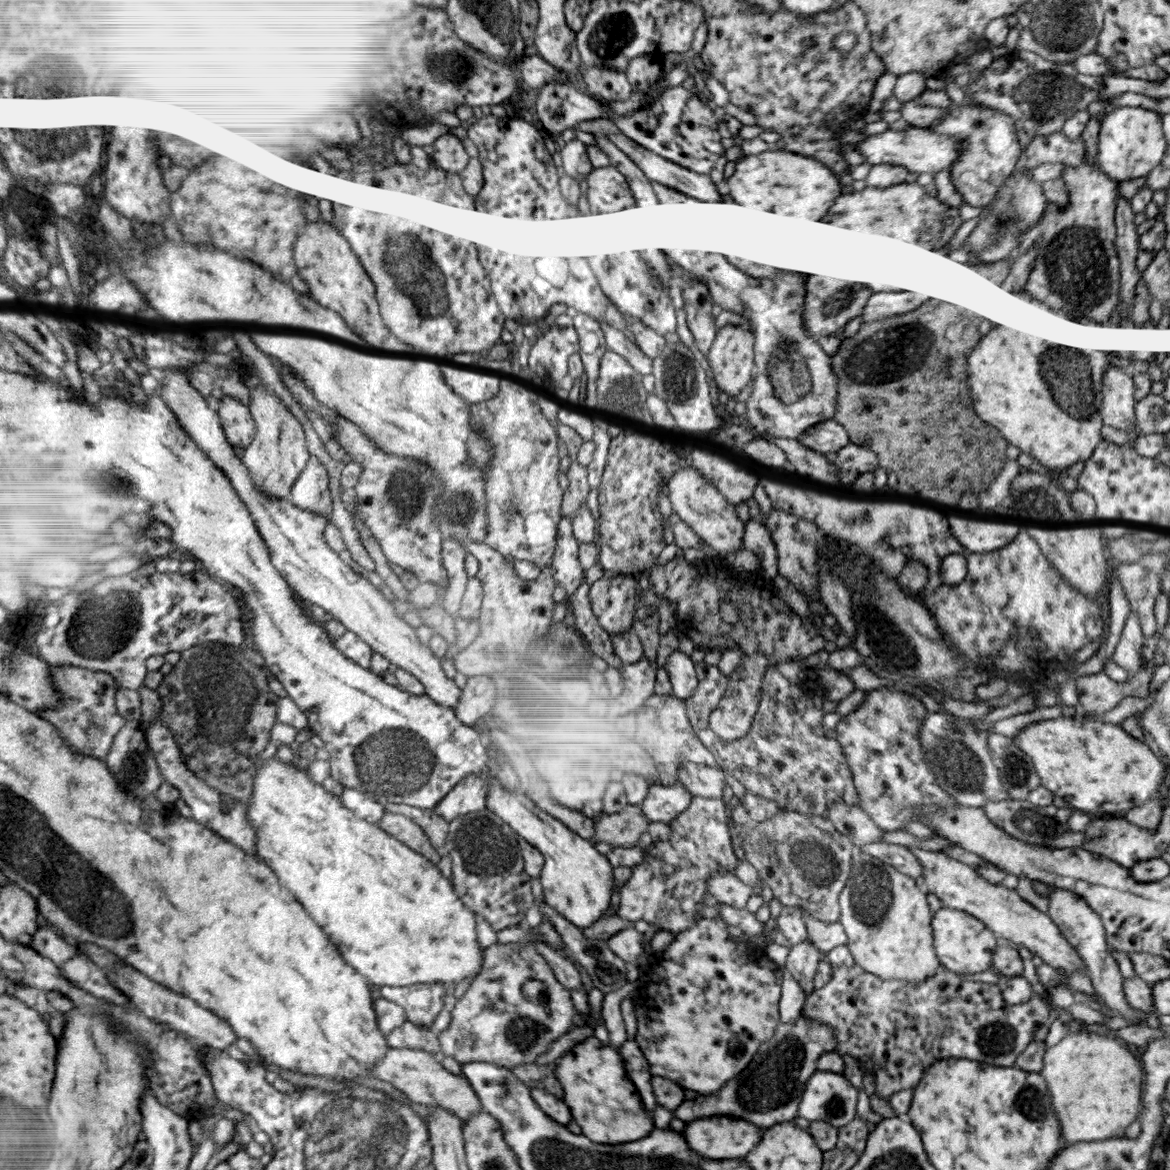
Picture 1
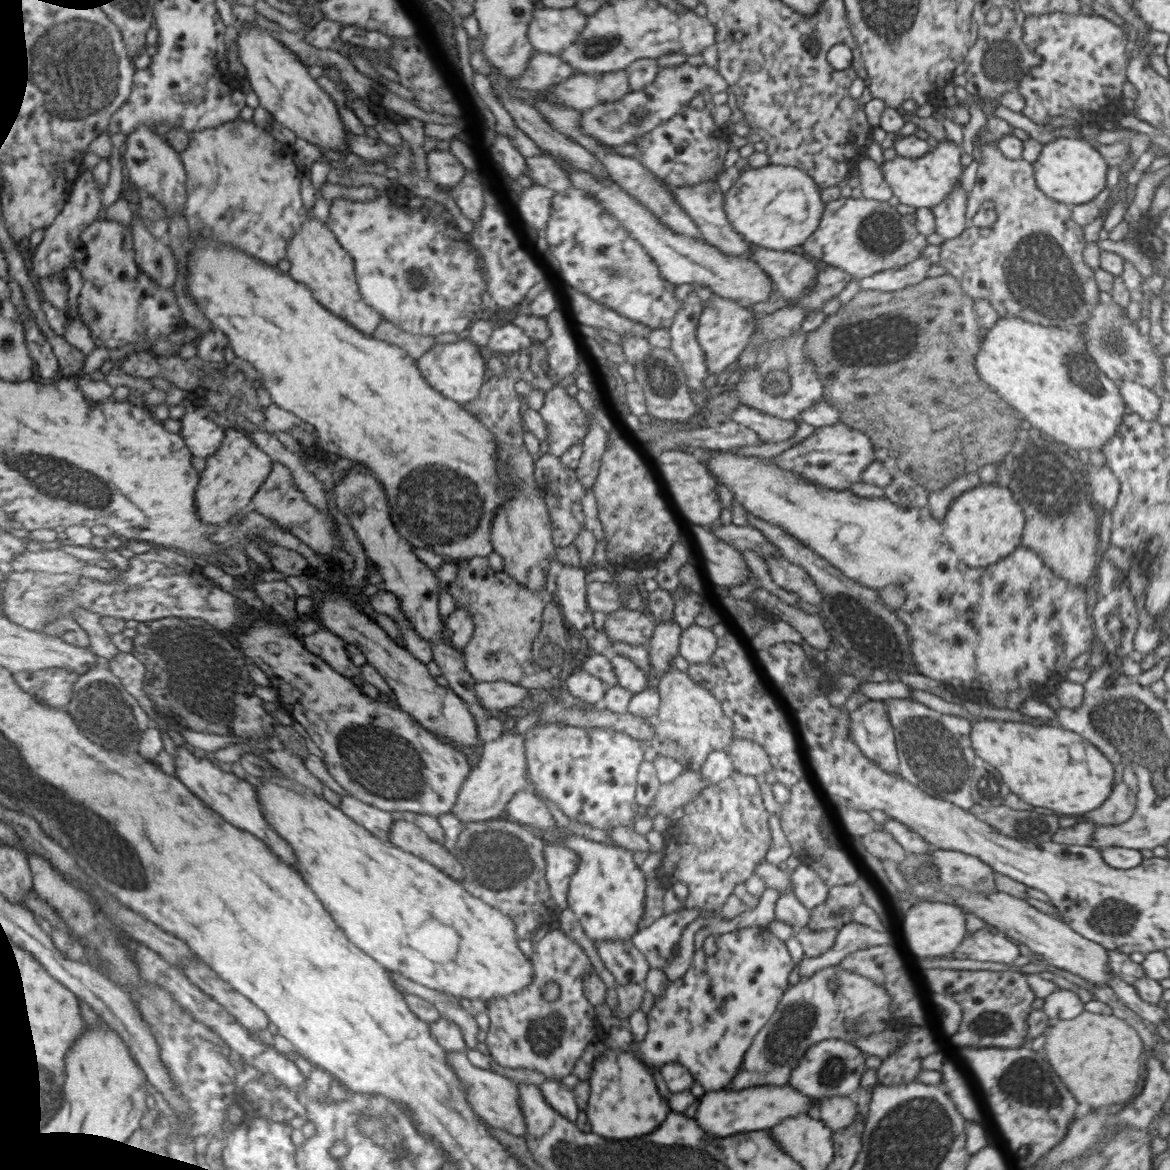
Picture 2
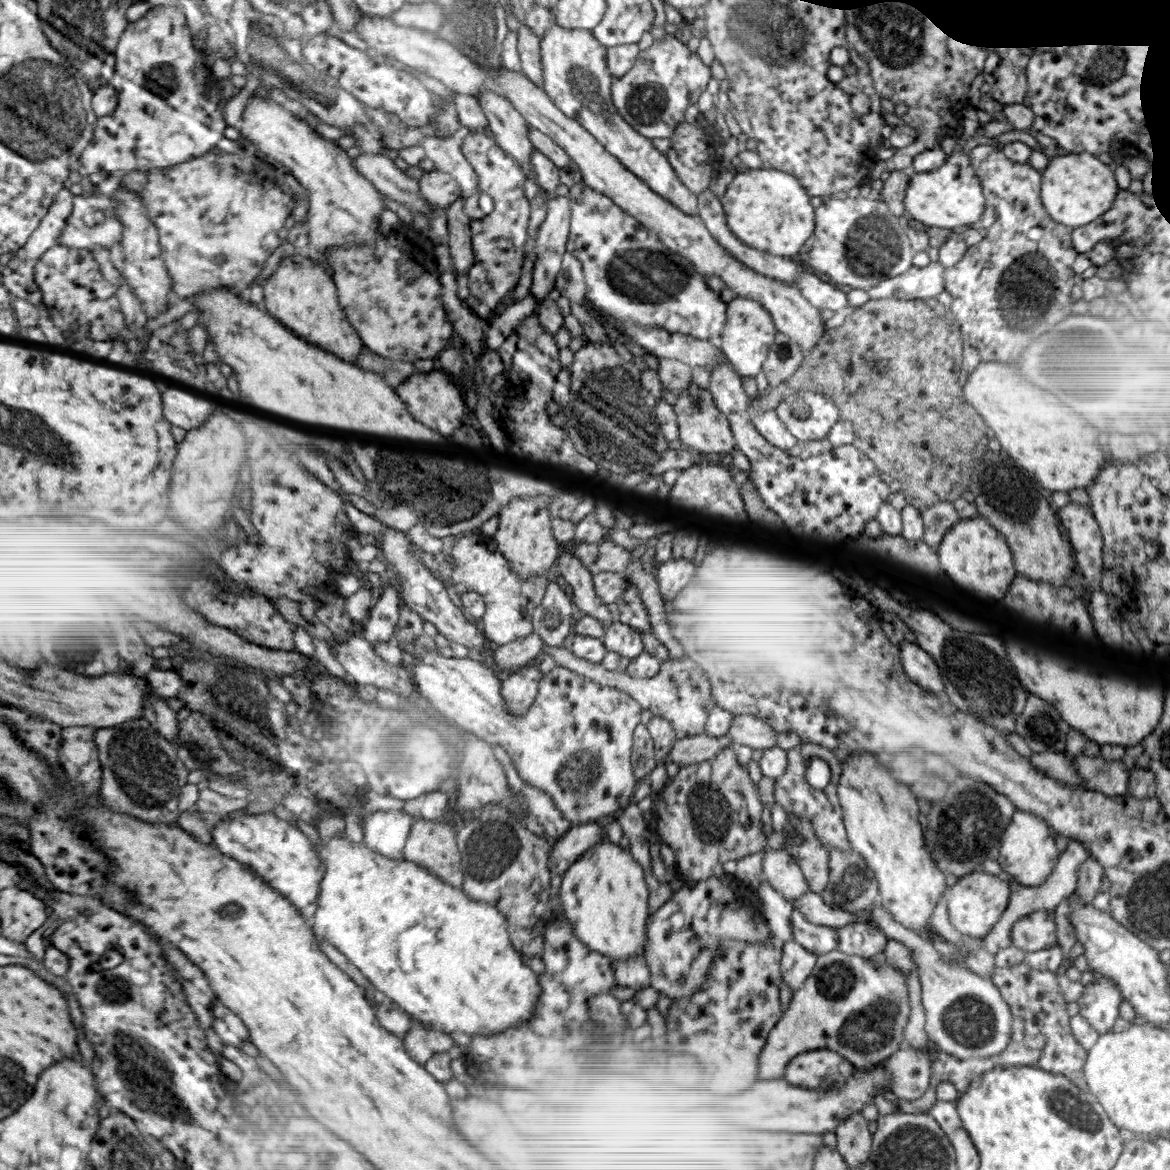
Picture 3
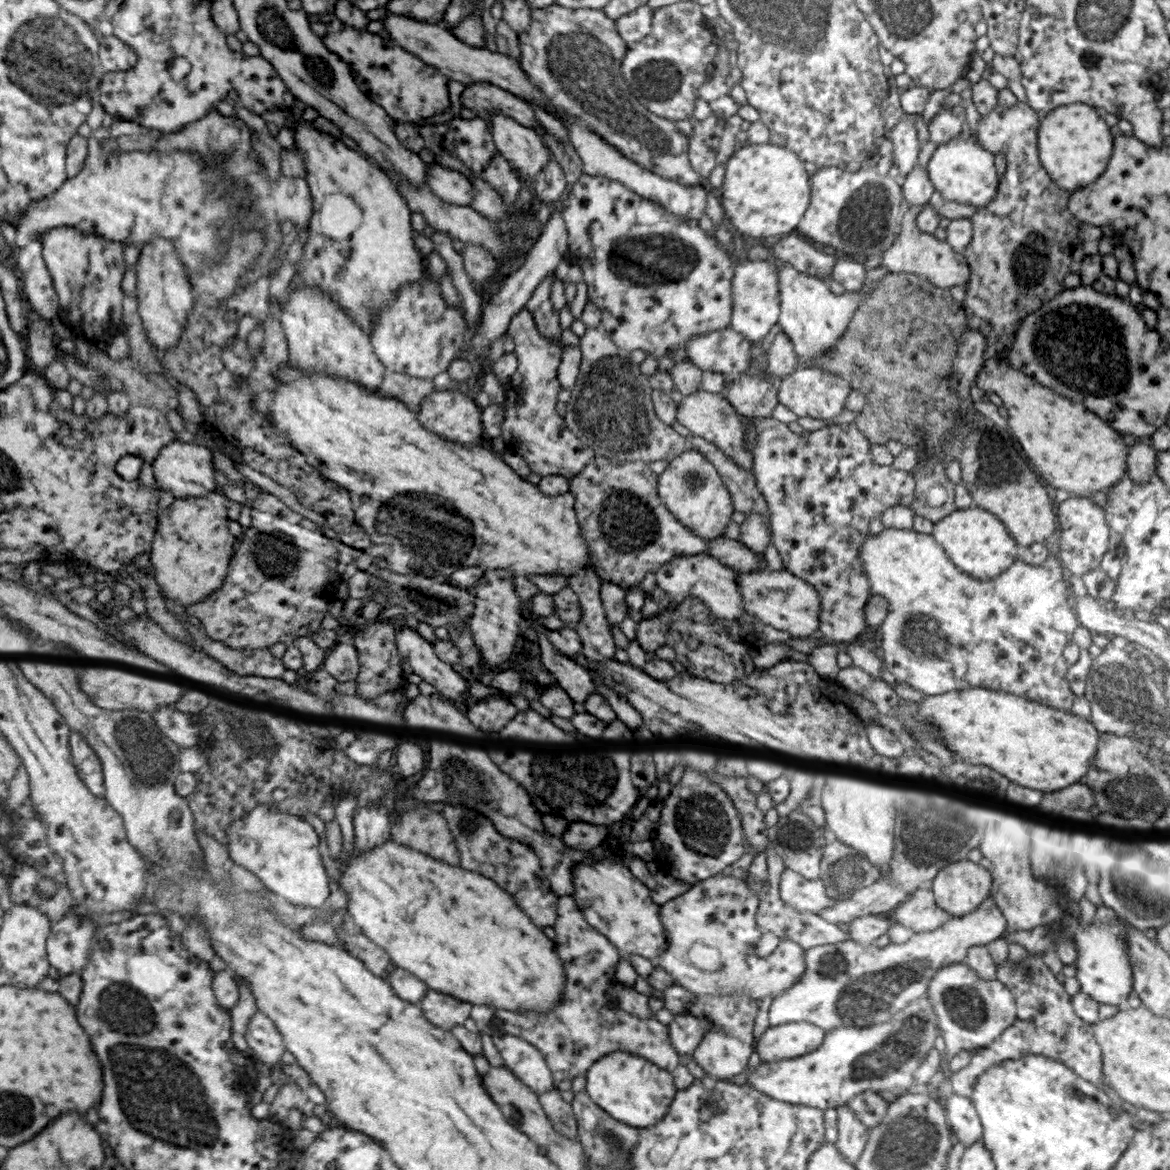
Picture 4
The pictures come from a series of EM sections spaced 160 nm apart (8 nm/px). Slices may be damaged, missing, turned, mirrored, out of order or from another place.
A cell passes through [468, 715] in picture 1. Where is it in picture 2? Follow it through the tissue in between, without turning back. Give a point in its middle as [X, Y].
[500, 695]

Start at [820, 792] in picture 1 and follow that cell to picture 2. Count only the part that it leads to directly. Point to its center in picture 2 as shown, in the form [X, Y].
[1156, 907]

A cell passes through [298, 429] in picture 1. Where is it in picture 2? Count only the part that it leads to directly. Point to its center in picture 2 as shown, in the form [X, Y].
[235, 474]

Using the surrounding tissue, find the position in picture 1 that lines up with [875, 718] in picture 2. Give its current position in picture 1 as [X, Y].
[889, 722]

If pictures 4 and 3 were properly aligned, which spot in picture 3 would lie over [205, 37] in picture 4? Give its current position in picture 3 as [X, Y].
[196, 78]

